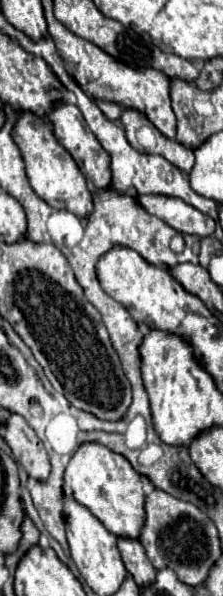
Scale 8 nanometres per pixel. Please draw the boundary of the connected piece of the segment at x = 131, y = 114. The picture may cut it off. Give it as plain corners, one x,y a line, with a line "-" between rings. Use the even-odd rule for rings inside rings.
124,109
124,111
122,111
122,117
120,117
120,123
122,123
124,131
126,131
128,143
130,143
134,149
142,151
140,143
136,141
136,129
138,129
140,125
150,125
150,127
152,127
152,123
146,119
146,115
140,113
140,111
136,111
136,109

